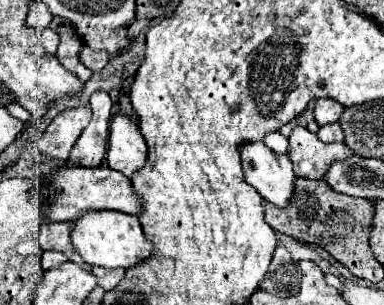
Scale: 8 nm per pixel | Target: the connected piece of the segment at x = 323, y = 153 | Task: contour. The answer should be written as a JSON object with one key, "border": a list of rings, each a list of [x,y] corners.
{"border":[[[299,125],[289,135],[289,159],[293,161],[293,171],[303,179],[323,179],[327,167],[333,161],[347,159],[353,153],[343,143],[323,143],[307,127]]]}

